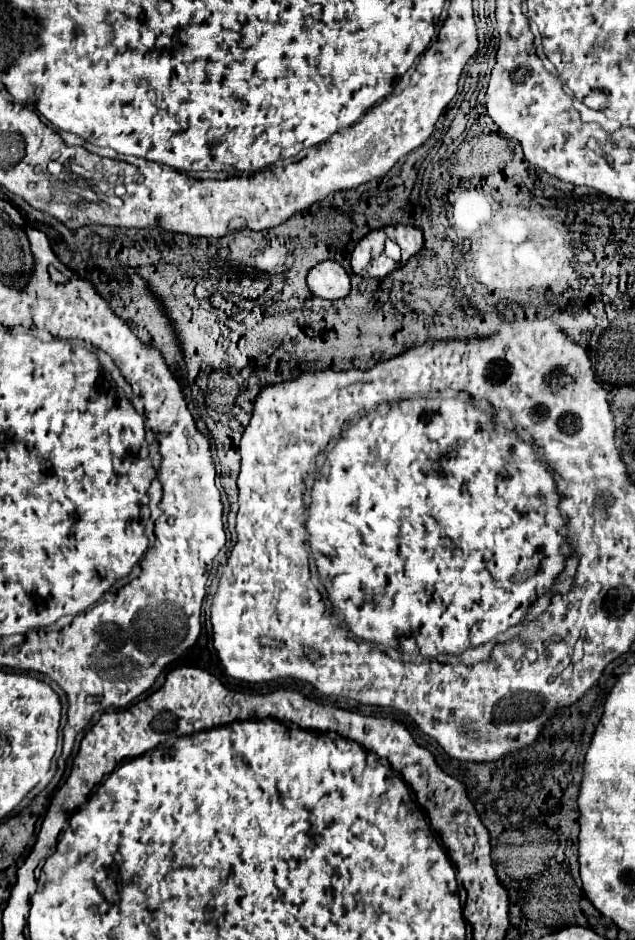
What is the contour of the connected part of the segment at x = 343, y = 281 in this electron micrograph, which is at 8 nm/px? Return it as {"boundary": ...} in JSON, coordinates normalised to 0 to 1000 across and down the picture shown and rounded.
{"boundary":[[[507,278],[485,290],[485,307],[504,318],[542,318],[551,312],[551,295],[529,278]]]}

